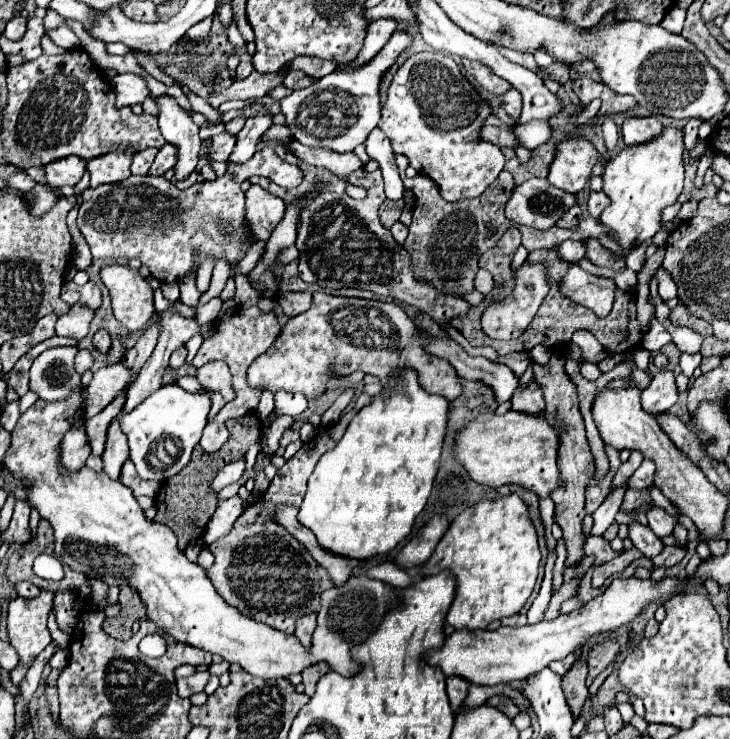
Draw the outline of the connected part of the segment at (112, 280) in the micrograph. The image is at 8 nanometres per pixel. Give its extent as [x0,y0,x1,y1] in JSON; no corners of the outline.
[101,264,155,332]

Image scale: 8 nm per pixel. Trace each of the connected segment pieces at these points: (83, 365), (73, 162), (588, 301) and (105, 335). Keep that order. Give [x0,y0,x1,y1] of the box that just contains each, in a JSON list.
[[75,348,93,374],[45,156,85,188],[559,264,615,316],[93,330,111,352]]

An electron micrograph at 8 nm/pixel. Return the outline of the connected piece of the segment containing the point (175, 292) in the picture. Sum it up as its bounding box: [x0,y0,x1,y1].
[161,282,180,302]

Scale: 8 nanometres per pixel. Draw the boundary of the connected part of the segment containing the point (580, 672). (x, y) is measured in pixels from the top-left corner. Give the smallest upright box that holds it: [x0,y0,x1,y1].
[563,650,587,720]

